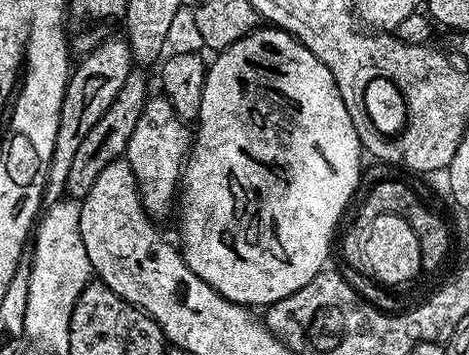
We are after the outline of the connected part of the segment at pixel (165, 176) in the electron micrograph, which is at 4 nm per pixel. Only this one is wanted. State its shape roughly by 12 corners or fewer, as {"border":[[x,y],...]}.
{"border":[[149,96],[126,159],[149,217],[178,197],[193,140],[167,97]]}

